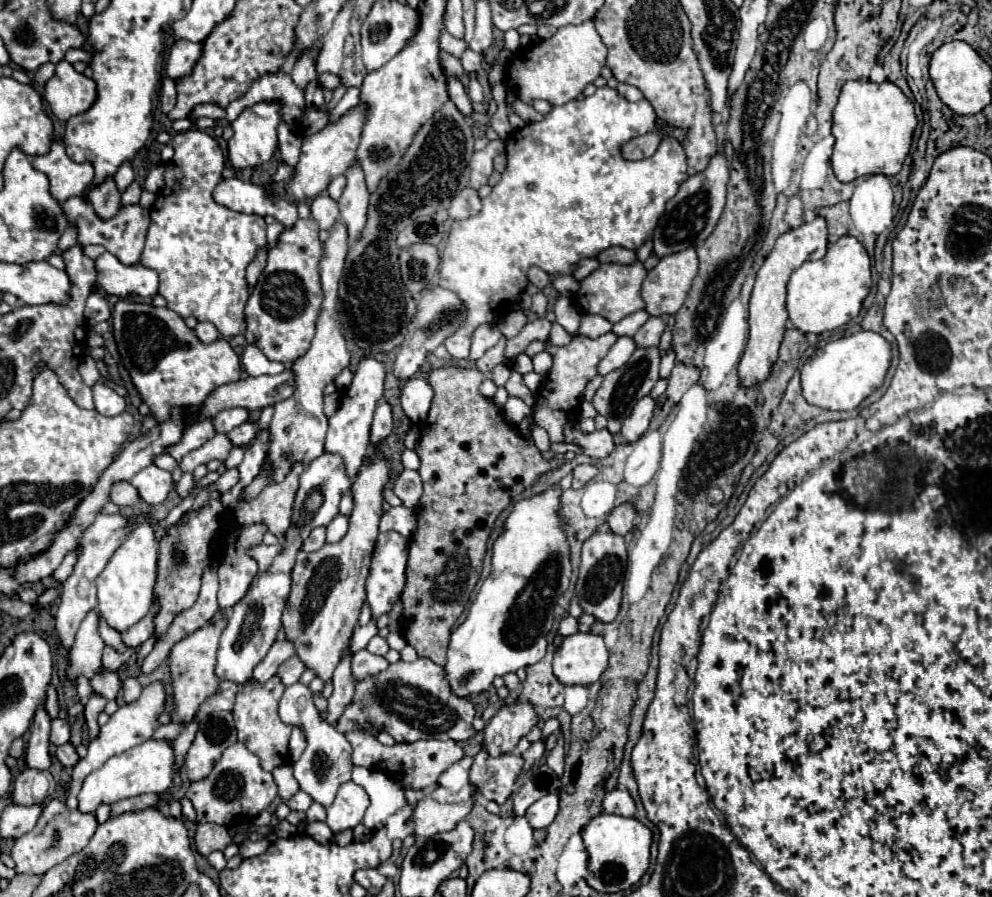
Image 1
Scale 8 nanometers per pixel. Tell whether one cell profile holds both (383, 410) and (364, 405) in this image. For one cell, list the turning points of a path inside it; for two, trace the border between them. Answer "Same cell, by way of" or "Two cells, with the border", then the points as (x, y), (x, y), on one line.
Two cells, with the border (372, 446), (370, 443), (370, 431), (373, 423), (374, 411), (377, 407), (377, 404), (382, 399), (384, 399)

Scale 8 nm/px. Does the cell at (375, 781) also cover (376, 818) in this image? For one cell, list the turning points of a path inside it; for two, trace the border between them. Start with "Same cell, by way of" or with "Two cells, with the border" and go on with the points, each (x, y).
Same cell, by way of (381, 800)

